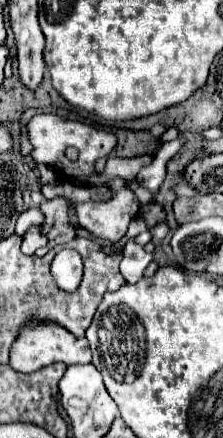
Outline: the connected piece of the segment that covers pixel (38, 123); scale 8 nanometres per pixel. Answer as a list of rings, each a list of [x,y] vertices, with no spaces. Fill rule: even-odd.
[[[40,114],[40,116],[32,116],[30,122],[26,124],[28,128],[28,140],[32,144],[32,152],[30,156],[36,160],[36,162],[42,162],[42,164],[48,164],[52,166],[62,178],[66,180],[78,180],[78,178],[88,178],[88,176],[94,176],[94,162],[106,154],[110,154],[116,146],[116,136],[114,134],[108,134],[108,131],[95,127],[88,126],[88,124],[80,124],[80,122],[72,122],[72,120],[64,120],[64,118],[58,118],[58,116],[52,116],[52,114]],[[68,146],[74,146],[78,148],[78,160],[76,162],[70,162],[66,156],[64,156],[64,150]]]

